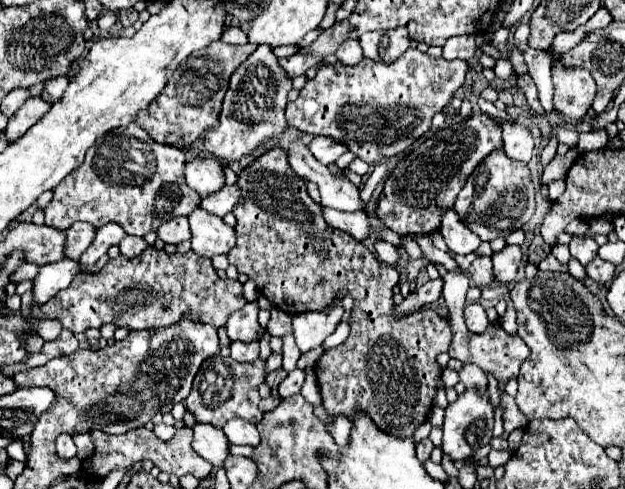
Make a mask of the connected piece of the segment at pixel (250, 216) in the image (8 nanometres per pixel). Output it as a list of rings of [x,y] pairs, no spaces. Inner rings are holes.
[[[273,147],[271,151],[267,151],[265,155],[261,155],[257,161],[253,161],[249,167],[245,167],[245,169],[239,173],[237,185],[241,187],[243,197],[241,197],[241,201],[239,201],[239,203],[235,205],[235,209],[233,209],[233,213],[235,213],[235,217],[237,217],[237,225],[235,225],[237,245],[235,245],[235,247],[231,249],[231,253],[229,253],[229,263],[235,265],[239,273],[249,275],[249,277],[257,283],[257,289],[261,291],[261,295],[265,295],[275,307],[279,307],[281,311],[291,313],[291,315],[297,315],[297,313],[307,311],[322,310],[326,308],[331,301],[337,297],[337,293],[341,293],[341,291],[349,291],[349,295],[355,299],[355,305],[353,305],[353,309],[351,309],[351,319],[349,319],[351,333],[349,333],[347,341],[341,343],[341,345],[335,347],[335,349],[325,351],[323,357],[321,357],[321,359],[317,361],[317,365],[315,365],[315,373],[317,373],[317,381],[319,381],[323,405],[325,405],[327,413],[329,413],[329,415],[343,415],[343,417],[347,417],[349,421],[353,421],[355,413],[361,411],[361,413],[367,413],[369,417],[373,417],[373,419],[375,419],[375,425],[377,425],[379,429],[383,429],[385,433],[389,433],[389,435],[393,435],[393,437],[401,437],[401,439],[413,437],[415,429],[425,423],[425,419],[427,419],[427,415],[429,415],[429,411],[431,411],[431,407],[433,407],[433,397],[435,397],[435,387],[437,387],[437,377],[439,377],[439,367],[437,367],[437,361],[435,361],[435,359],[437,359],[439,353],[447,351],[449,345],[451,345],[451,329],[449,329],[447,319],[439,317],[433,309],[419,309],[419,311],[409,313],[407,317],[401,317],[401,319],[395,317],[395,313],[393,313],[393,307],[395,307],[395,303],[393,303],[393,287],[399,283],[399,271],[397,271],[395,267],[391,267],[391,265],[383,265],[361,241],[355,241],[349,233],[343,233],[343,231],[339,231],[339,229],[331,229],[331,227],[327,225],[327,221],[325,221],[325,217],[323,217],[323,207],[321,207],[319,203],[315,203],[315,201],[309,197],[309,193],[307,193],[307,189],[305,189],[305,183],[303,183],[301,177],[295,175],[293,169],[289,167],[287,153],[285,153],[283,147]]]

